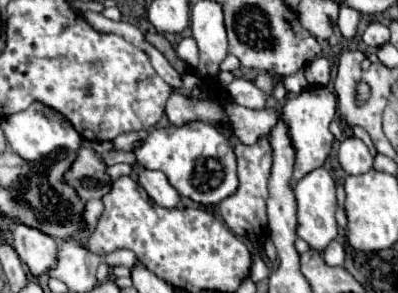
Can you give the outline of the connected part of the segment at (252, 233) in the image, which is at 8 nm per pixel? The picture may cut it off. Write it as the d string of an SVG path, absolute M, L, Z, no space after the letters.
M269 133L259 137L257 143L253 145L243 145L237 143L235 145L235 155L237 155L237 177L239 177L239 187L233 195L225 197L219 203L219 211L223 221L227 223L227 227L239 235L245 237L253 243L253 247L257 251L261 251L261 239L265 237L265 229L267 229L267 181L269 181L269 173L271 173L271 163L273 163L273 149L269 143Z

